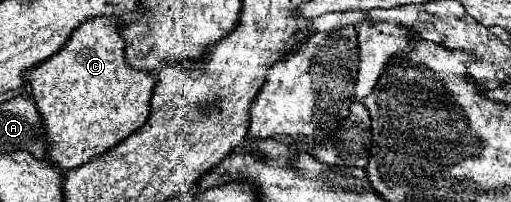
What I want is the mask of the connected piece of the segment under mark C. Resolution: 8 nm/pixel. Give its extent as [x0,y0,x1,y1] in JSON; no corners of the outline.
[27,16,155,170]

